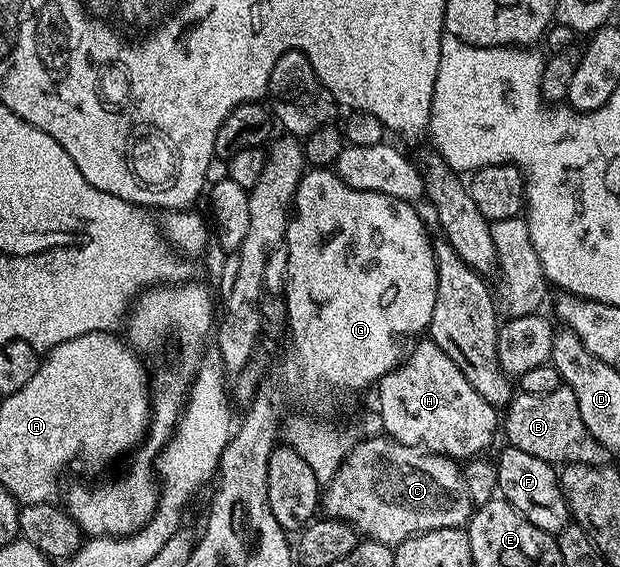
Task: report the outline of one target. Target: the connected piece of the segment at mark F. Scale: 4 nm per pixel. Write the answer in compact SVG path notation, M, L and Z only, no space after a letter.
M505 447L501 458L496 458L497 488L500 496L515 507L539 531L558 534L570 524L569 504L561 490L561 479L558 470L543 459L535 459L535 455L527 455L527 451L519 451L512 447Z

